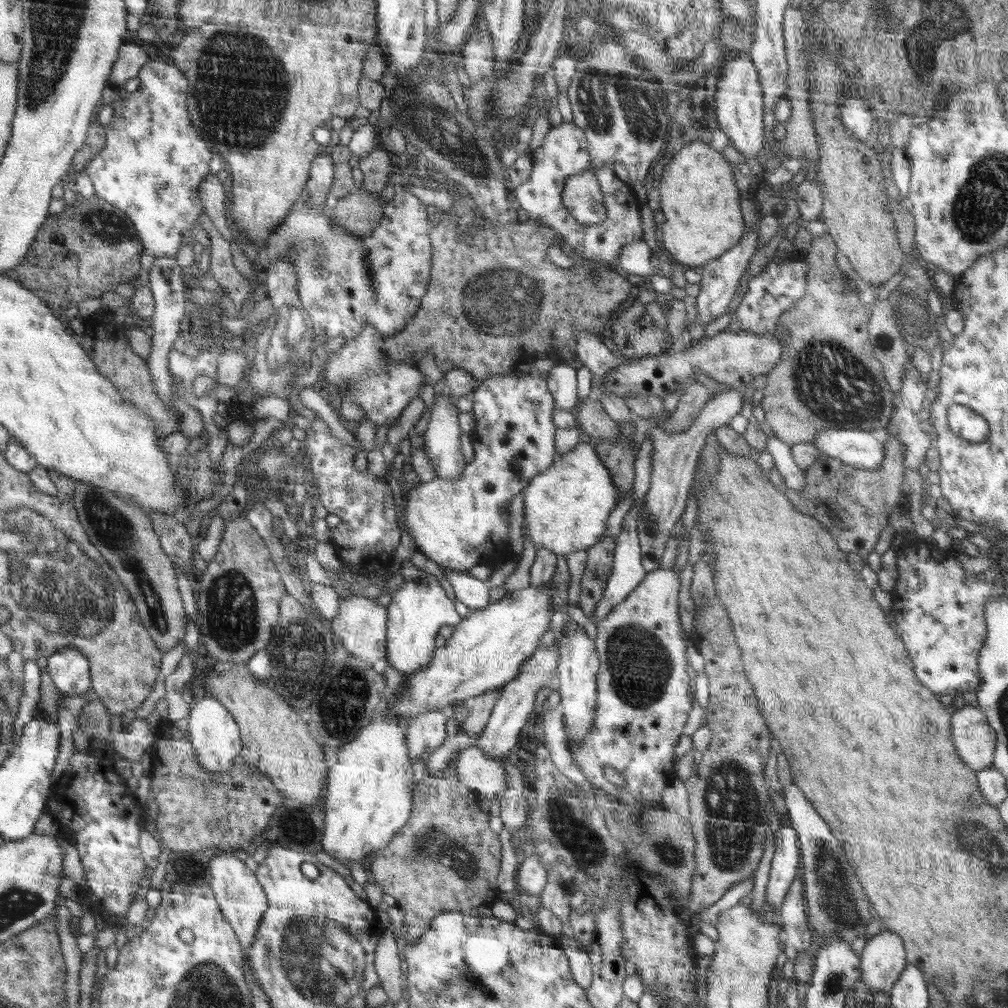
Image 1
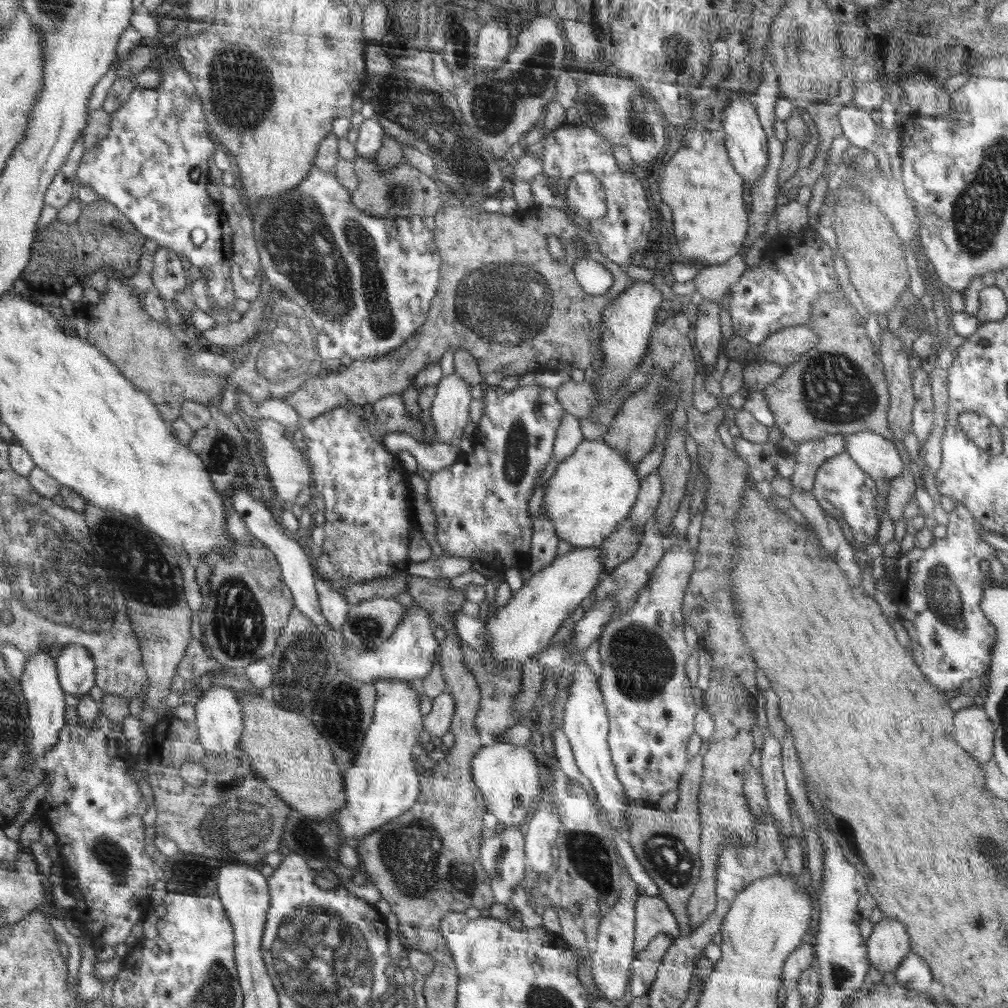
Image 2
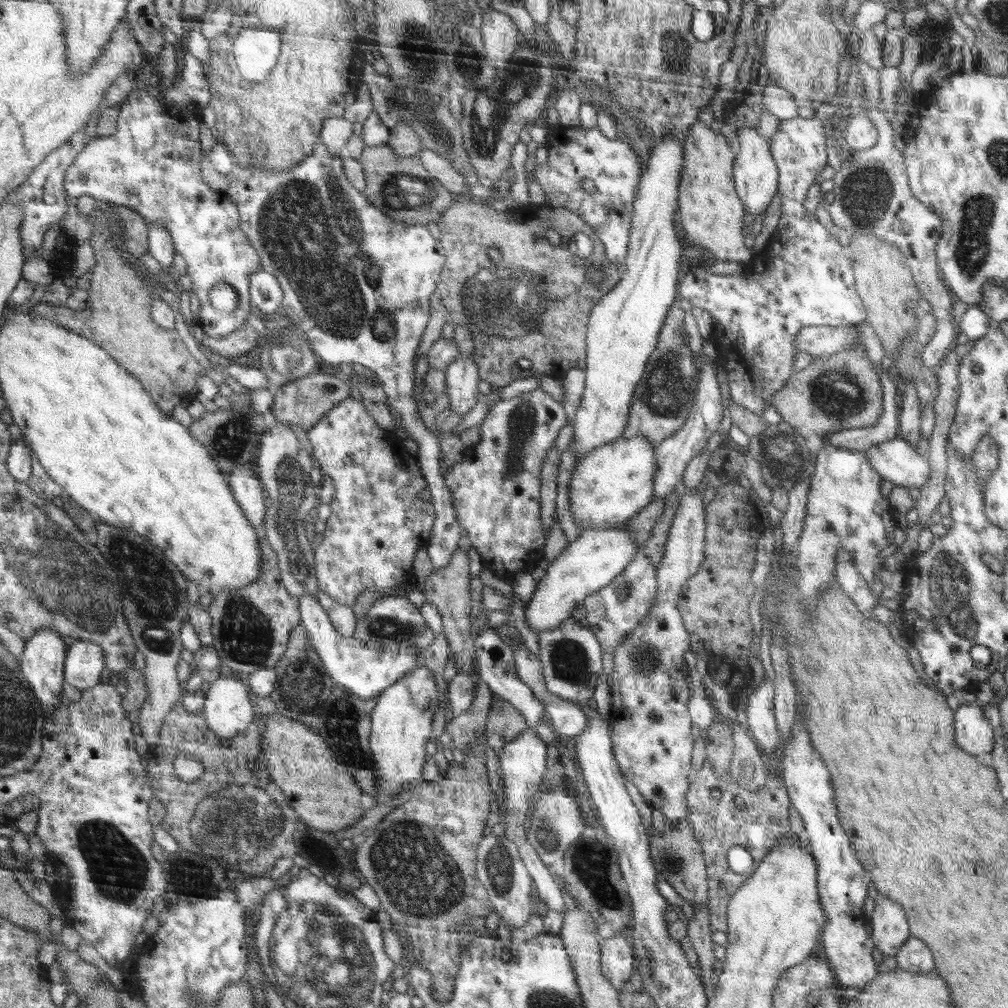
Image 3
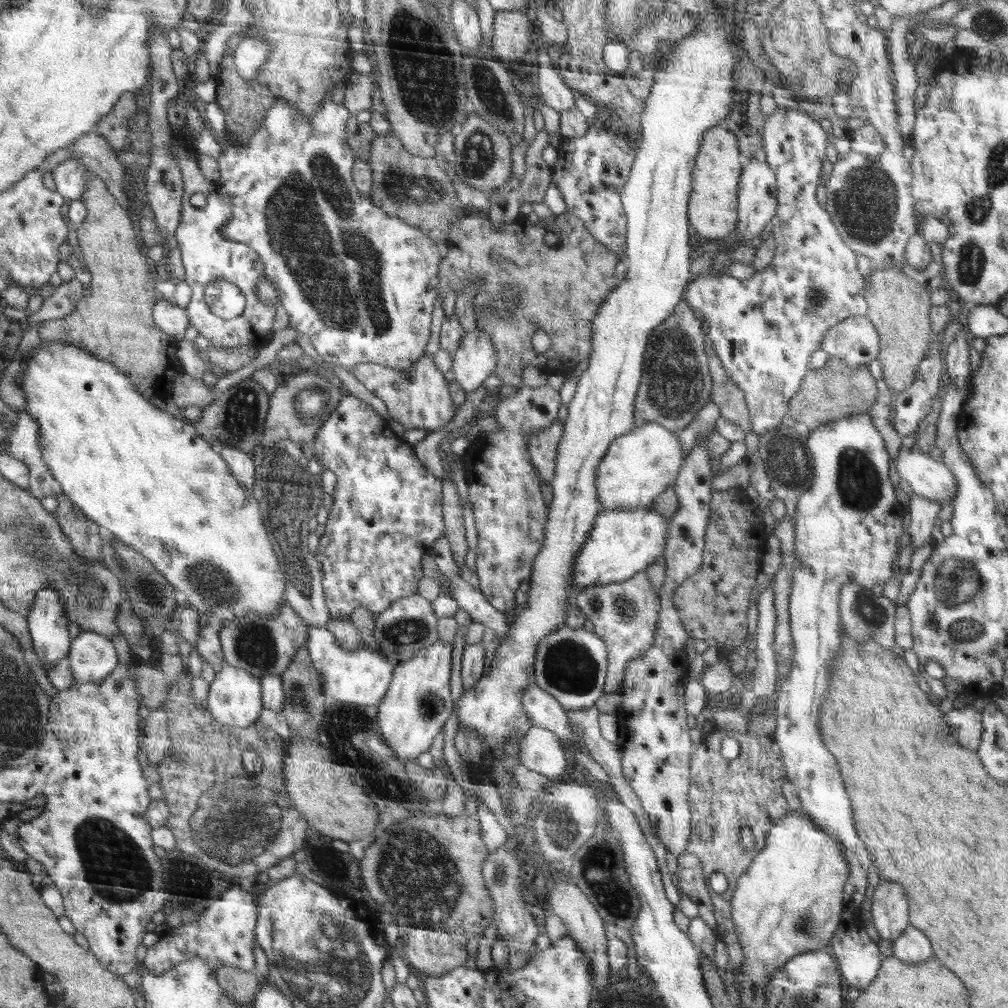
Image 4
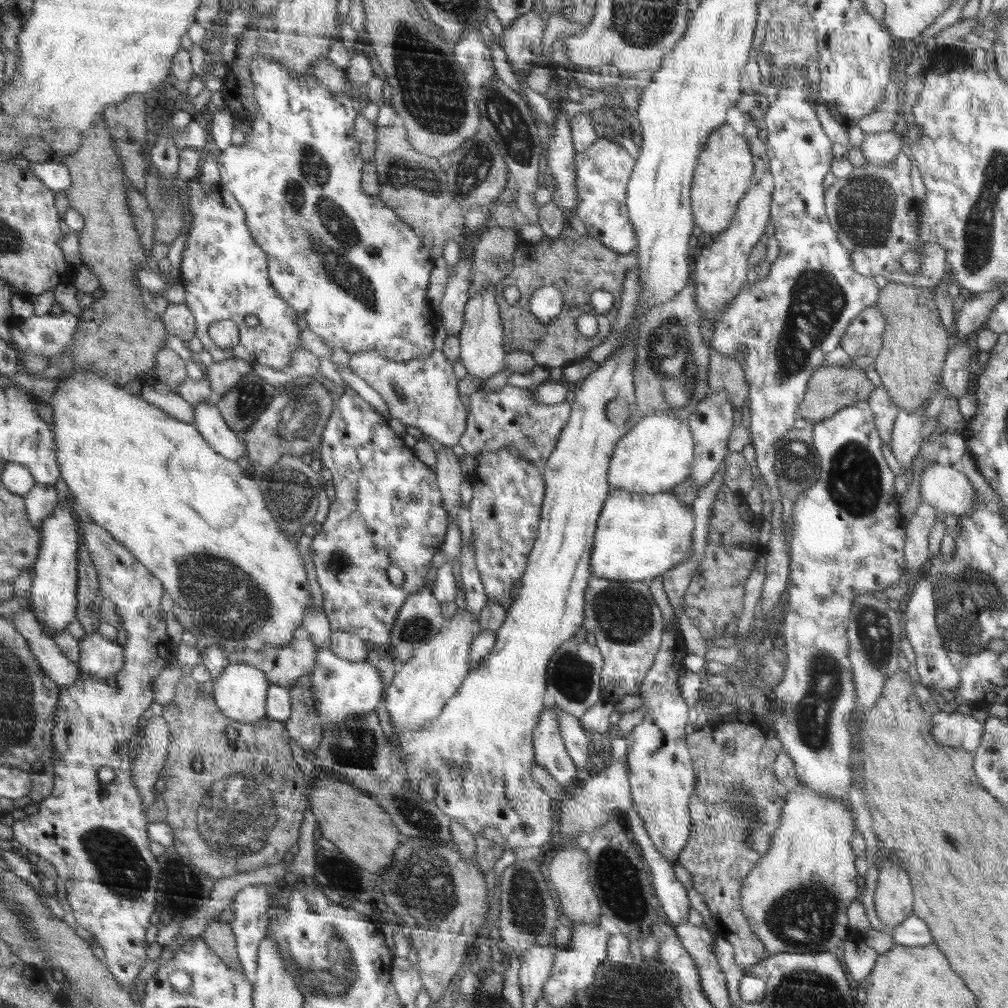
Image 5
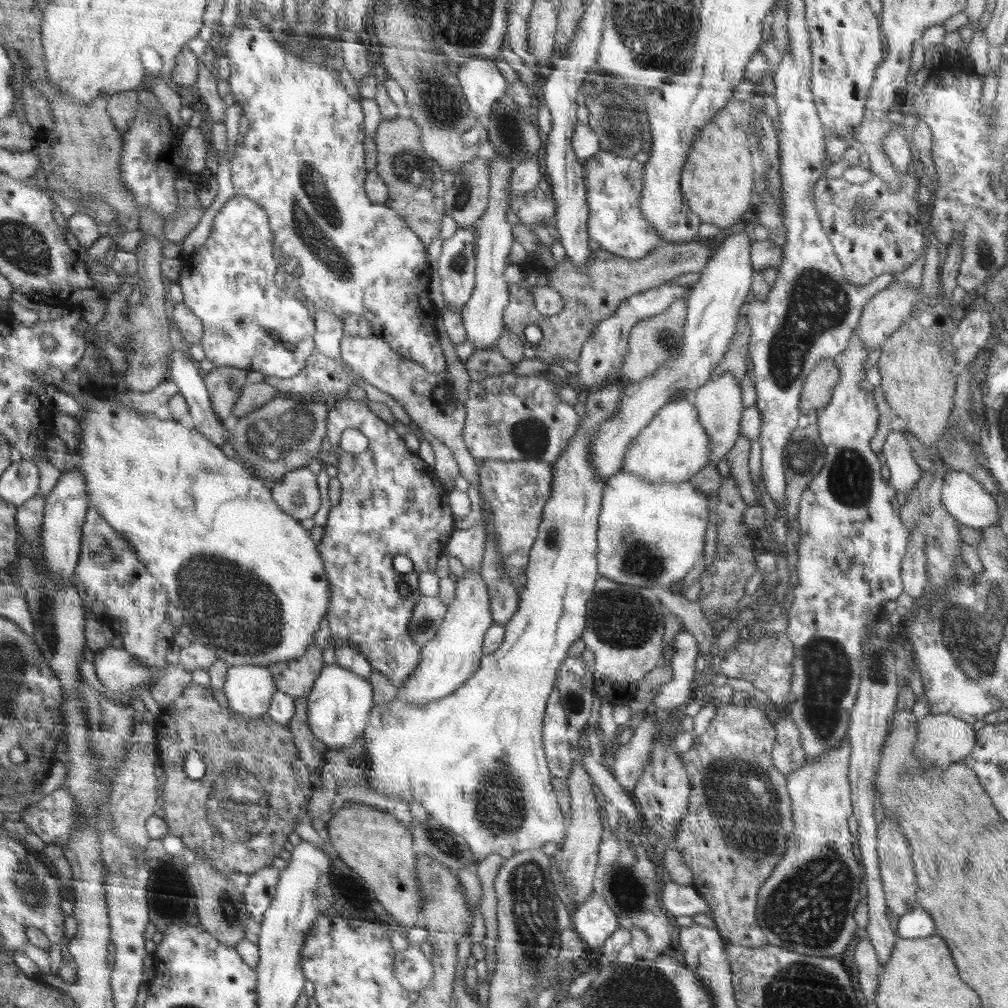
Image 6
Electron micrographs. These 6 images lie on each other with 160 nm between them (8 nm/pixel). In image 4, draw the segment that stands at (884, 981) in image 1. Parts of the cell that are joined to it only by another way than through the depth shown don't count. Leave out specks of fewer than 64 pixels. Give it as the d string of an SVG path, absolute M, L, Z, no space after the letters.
M881 880L872 898L872 922L883 940L895 941L909 925L908 900L896 882Z

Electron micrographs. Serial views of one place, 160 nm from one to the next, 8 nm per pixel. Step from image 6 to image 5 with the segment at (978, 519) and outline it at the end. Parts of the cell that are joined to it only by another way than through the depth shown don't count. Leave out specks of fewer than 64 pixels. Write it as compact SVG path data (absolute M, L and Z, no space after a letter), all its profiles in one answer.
M931 463L924 467L920 476L922 502L945 514L970 514L978 498L975 490L968 477L952 464Z

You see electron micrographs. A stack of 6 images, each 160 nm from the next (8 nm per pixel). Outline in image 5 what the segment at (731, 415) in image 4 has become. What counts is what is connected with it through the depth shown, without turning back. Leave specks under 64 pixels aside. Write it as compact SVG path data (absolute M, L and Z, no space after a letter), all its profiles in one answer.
M710 347L709 349L709 369L707 372L709 391L725 390L729 394L728 398L733 408L742 408L749 393L749 384L745 379L744 370L736 359L724 357L714 348Z

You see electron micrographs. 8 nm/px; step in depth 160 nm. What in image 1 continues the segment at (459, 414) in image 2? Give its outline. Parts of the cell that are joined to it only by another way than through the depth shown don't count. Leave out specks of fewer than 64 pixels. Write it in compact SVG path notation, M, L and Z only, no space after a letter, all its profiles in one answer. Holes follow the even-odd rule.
M446 389L440 394L432 406L431 419L423 435L423 451L435 466L435 477L454 482L461 477L467 466L459 439L462 432L458 425L460 412L455 406L454 396L449 396ZM450 400L453 400L453 403Z

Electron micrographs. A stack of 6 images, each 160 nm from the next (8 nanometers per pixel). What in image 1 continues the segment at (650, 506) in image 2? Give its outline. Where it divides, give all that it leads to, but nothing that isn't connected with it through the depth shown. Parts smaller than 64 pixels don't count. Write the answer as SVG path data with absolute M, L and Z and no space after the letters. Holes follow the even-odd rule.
M637 504L637 506L631 507L631 509L626 513L621 533L616 539L617 545L615 546L616 550L614 552L614 562L613 562L613 570L610 578L608 578L608 582L606 584L606 589L602 594L602 599L598 602L598 605L595 608L594 617L592 617L592 623L597 626L600 624L614 606L618 605L620 602L623 602L630 592L633 592L641 583L644 577L646 577L646 572L642 567L641 560L641 546L638 538L638 531L636 530L636 520L638 520L638 511L640 507L643 505ZM561 636L554 638L555 644L546 648L537 648L532 658L524 663L524 668L516 680L508 683L502 690L501 698L496 702L491 717L486 723L484 730L476 738L476 746L484 751L490 758L503 758L507 756L520 741L520 730L526 721L532 718L535 712L535 701L538 691L544 687L552 687L556 679L555 670L557 668L557 640Z

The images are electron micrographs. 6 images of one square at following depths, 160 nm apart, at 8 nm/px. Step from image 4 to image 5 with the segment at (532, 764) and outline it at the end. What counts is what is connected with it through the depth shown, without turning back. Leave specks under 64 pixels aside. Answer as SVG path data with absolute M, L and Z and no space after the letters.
M546 707L534 730L535 764L548 771L564 788L576 776L576 766L562 742L557 707Z

